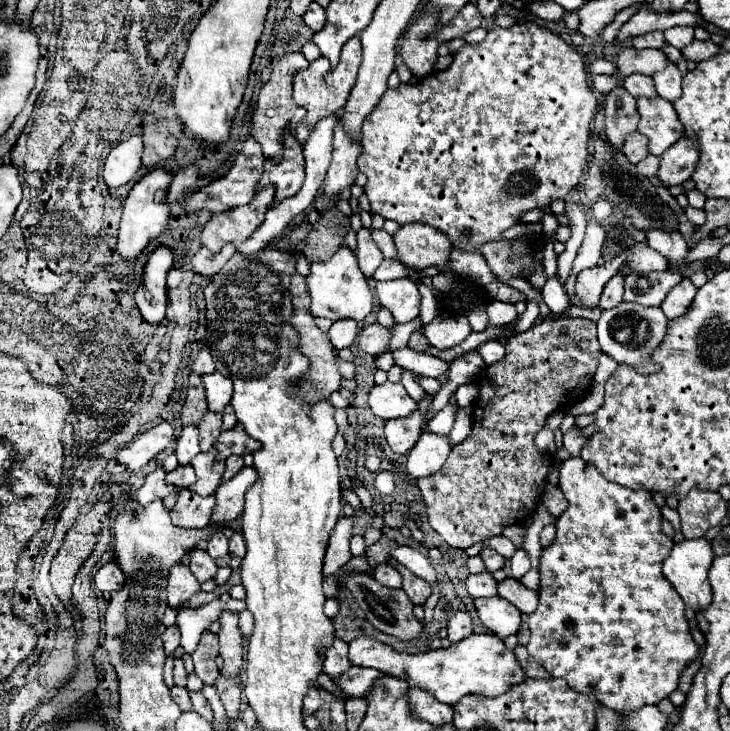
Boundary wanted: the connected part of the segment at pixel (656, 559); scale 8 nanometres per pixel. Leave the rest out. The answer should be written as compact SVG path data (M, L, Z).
M568 458L562 462L558 486L568 500L568 508L566 508L566 512L560 514L560 518L556 522L558 532L556 532L554 542L548 548L544 548L540 554L540 568L538 568L540 570L540 588L538 588L540 604L538 604L536 612L532 612L528 618L528 626L532 632L530 642L526 646L528 654L538 664L542 664L550 672L550 676L564 678L570 684L570 688L574 688L576 692L596 696L604 706L616 710L620 714L630 714L646 704L658 704L658 700L668 698L668 694L678 688L678 678L680 678L682 668L700 656L700 652L692 640L690 626L684 618L682 598L678 596L678 592L674 592L674 586L670 586L670 582L662 576L662 562L666 560L666 556L672 552L672 546L674 546L674 542L660 528L662 514L646 490L630 490L630 488L618 486L614 482L608 482L598 472L598 468L594 468L594 464L590 464L582 458Z

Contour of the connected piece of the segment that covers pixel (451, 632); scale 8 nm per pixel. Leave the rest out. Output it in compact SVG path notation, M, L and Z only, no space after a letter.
M456 612L450 620L448 620L448 640L450 642L460 642L468 636L474 634L472 630L472 620L468 616L468 612Z

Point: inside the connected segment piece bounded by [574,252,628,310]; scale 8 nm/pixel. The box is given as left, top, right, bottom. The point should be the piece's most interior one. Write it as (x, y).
(589, 283)

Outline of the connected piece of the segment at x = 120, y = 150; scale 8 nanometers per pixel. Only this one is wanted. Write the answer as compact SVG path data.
M130 136L128 140L124 140L116 148L112 148L112 152L108 154L108 158L104 162L104 172L102 172L104 182L110 188L128 184L140 170L142 152L144 152L142 136Z

